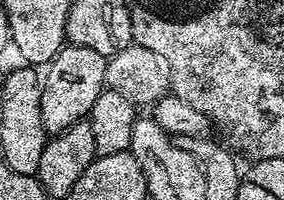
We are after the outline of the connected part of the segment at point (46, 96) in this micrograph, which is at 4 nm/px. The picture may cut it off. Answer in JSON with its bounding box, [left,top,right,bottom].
[42,44,107,134]

